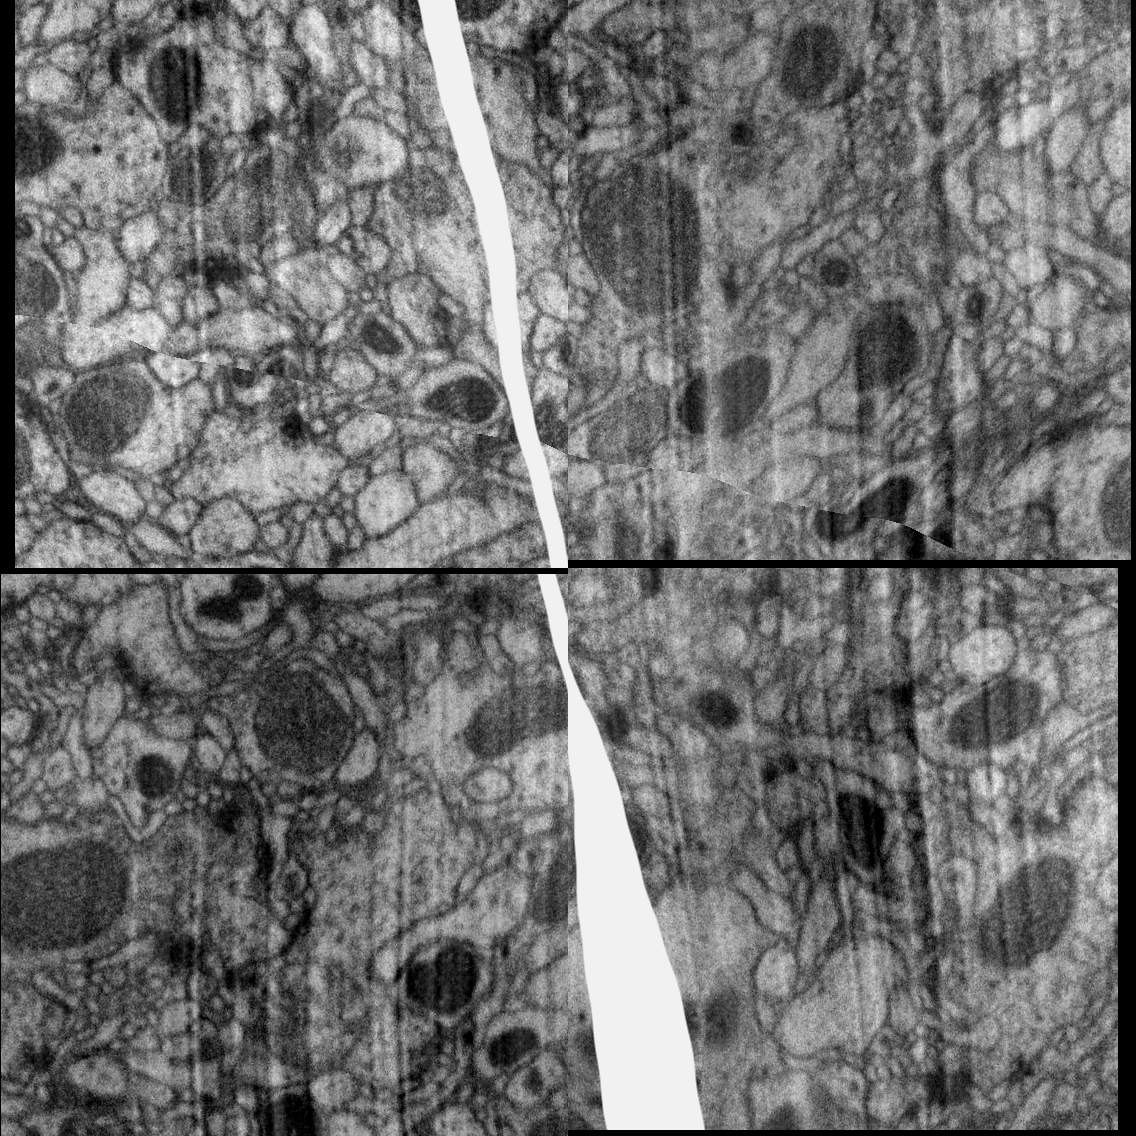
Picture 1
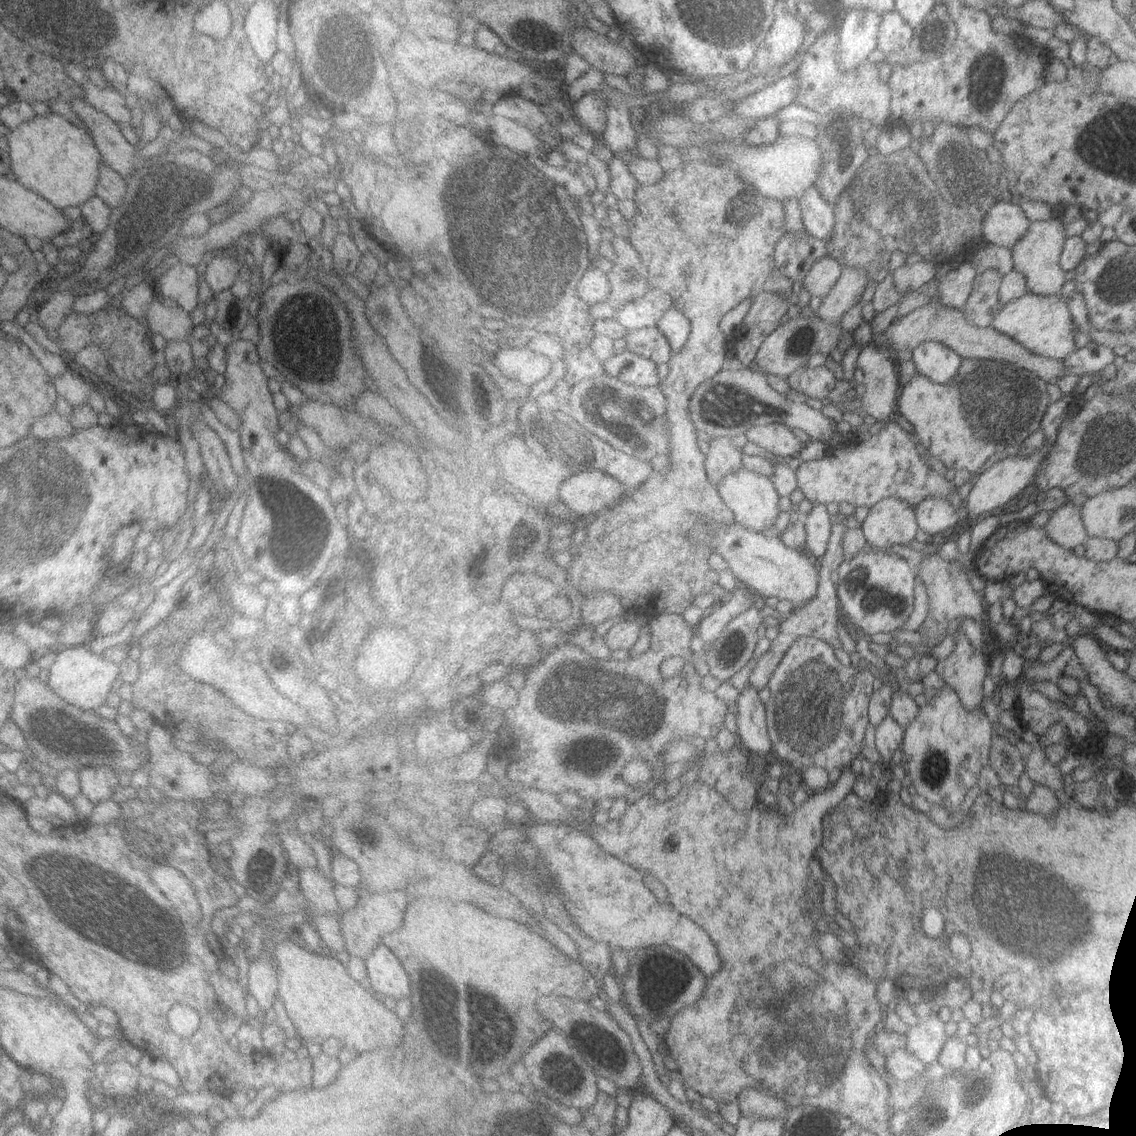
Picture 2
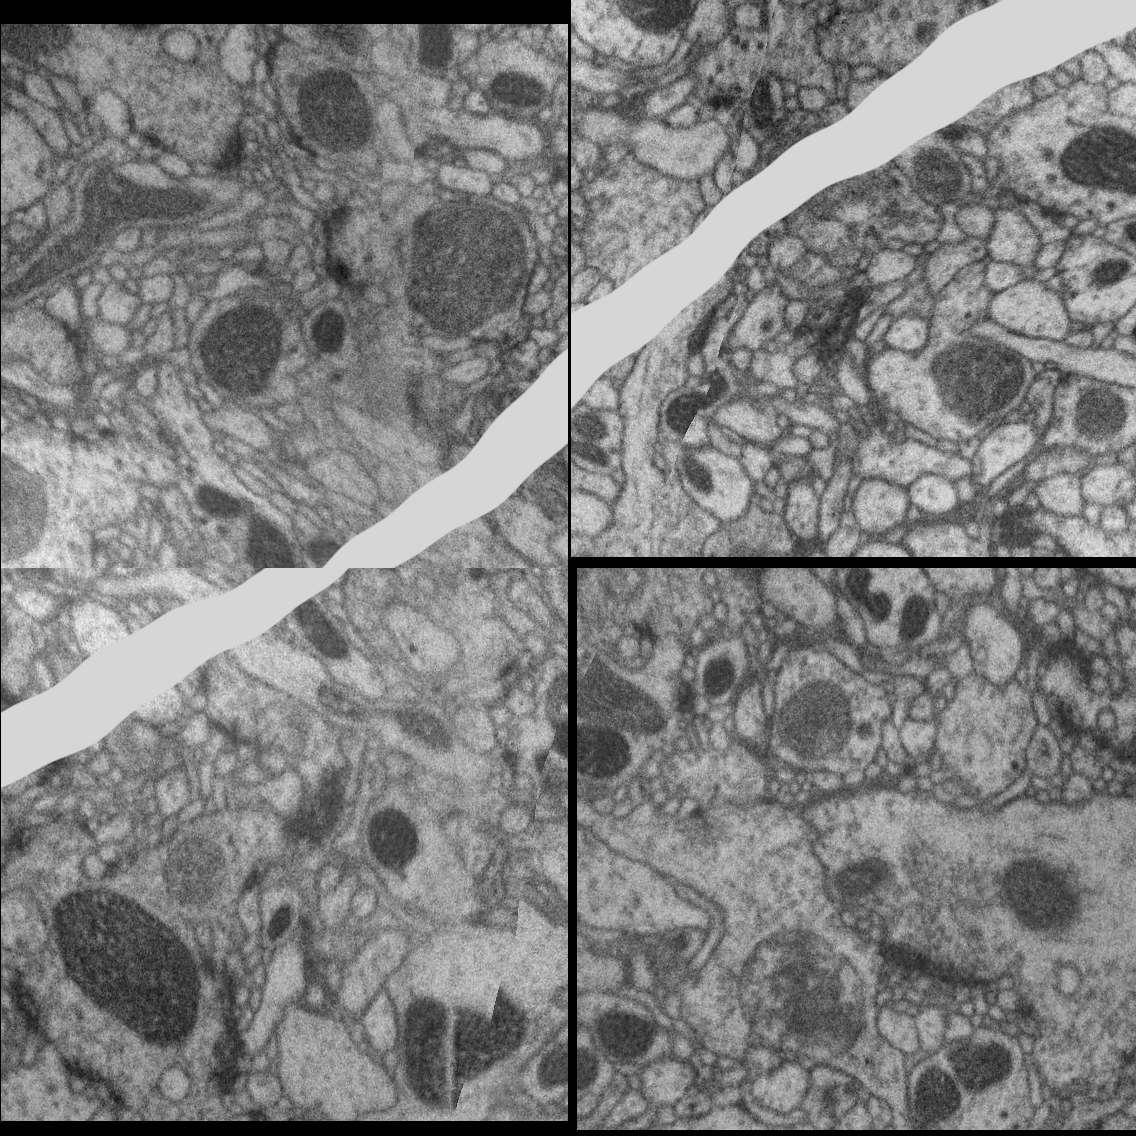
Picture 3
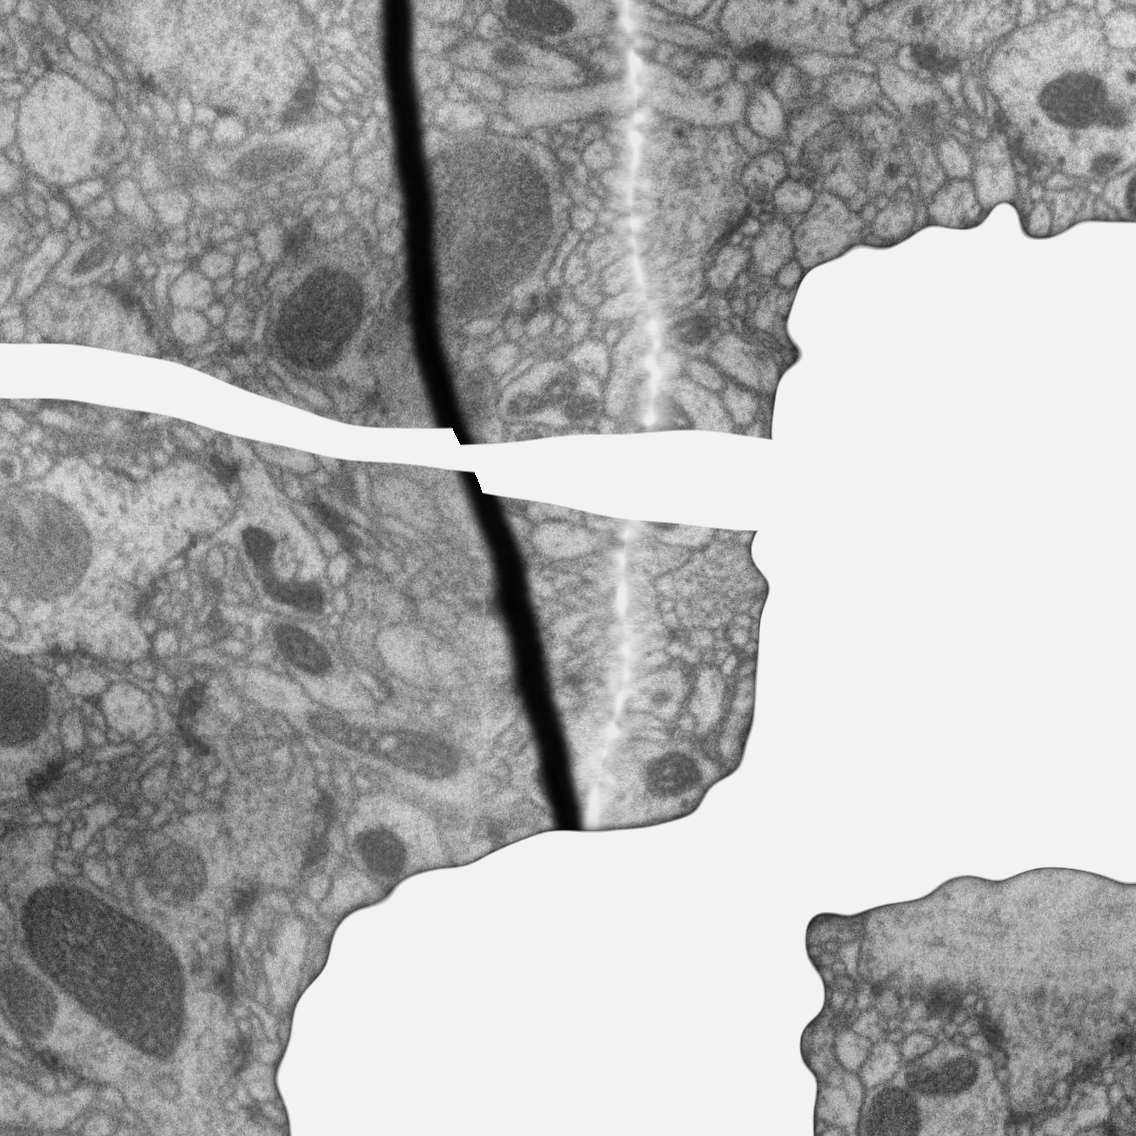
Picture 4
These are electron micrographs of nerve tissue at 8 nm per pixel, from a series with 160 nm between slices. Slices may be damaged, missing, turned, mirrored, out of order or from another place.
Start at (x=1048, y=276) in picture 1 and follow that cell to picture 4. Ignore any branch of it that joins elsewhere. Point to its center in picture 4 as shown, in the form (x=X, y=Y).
(x=190, y=290)

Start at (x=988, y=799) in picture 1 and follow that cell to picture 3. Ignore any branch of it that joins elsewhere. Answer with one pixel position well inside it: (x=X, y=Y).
(x=172, y=791)

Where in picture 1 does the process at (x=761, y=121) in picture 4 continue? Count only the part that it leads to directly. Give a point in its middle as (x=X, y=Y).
(x=336, y=219)

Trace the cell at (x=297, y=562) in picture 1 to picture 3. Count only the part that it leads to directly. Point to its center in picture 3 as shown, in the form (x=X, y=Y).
(x=803, y=509)

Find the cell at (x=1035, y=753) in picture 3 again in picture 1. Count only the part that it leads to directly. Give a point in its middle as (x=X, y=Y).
(x=57, y=773)

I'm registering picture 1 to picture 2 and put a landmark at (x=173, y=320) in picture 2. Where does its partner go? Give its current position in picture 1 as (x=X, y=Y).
(x=1035, y=312)

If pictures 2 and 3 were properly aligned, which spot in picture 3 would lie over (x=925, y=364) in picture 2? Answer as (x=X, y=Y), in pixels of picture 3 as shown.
(x=903, y=345)

